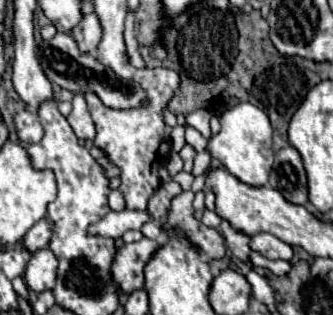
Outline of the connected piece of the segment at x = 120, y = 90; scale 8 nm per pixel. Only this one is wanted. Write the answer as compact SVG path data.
M57 33L53 39L41 41L37 45L37 59L47 79L63 89L69 89L71 93L95 91L101 97L101 101L113 109L131 109L145 103L145 93L141 93L141 87L137 83L119 79L111 69L105 69L105 65L101 65L95 55L81 53L69 33Z

